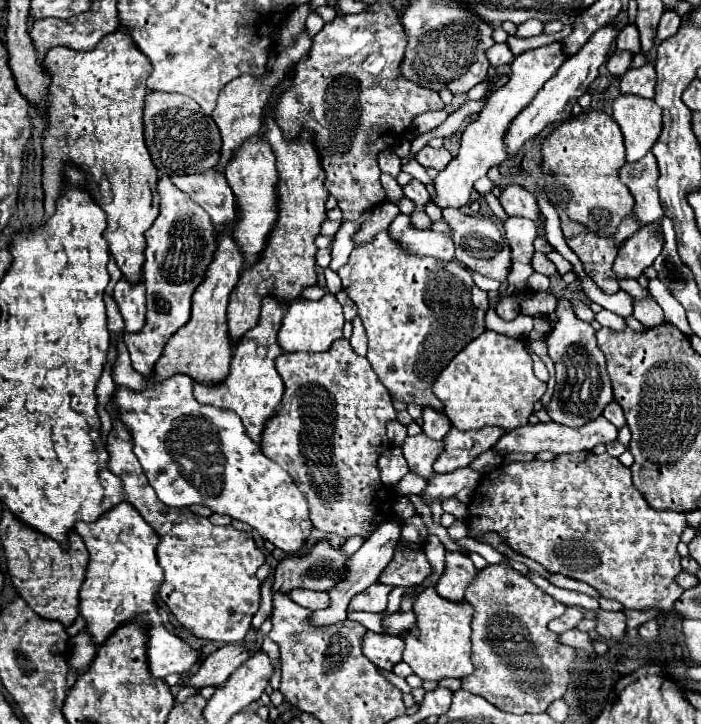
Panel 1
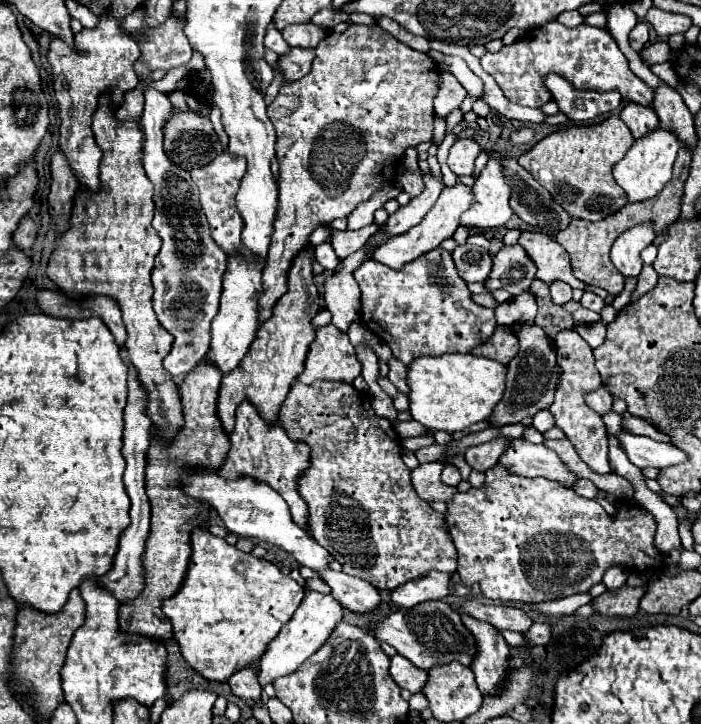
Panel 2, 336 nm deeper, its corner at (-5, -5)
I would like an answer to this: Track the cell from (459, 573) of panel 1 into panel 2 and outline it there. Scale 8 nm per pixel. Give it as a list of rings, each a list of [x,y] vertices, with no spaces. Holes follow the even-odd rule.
[[[462,613],[460,619],[476,639],[476,655],[470,665],[474,669],[476,683],[484,695],[492,695],[498,691],[502,675],[506,675],[506,659],[510,659],[510,647],[494,625],[484,623],[468,613]]]

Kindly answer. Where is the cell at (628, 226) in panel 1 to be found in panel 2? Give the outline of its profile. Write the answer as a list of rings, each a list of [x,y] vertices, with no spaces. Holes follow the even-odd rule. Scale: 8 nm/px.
[[[640,223],[632,227],[630,231],[624,231],[612,245],[610,259],[614,267],[624,277],[638,277],[638,271],[642,269],[640,251],[648,247],[654,239],[654,223]]]

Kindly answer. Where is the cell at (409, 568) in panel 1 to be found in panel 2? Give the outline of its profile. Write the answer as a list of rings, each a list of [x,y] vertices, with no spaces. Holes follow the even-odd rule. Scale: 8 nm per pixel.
[[[296,381],[278,415],[278,421],[290,435],[298,435],[310,447],[310,467],[298,477],[298,493],[308,505],[306,525],[310,535],[342,563],[342,571],[356,575],[376,589],[392,591],[398,585],[424,577],[428,571],[456,573],[458,555],[444,529],[444,517],[428,503],[422,503],[410,483],[410,469],[402,461],[402,443],[388,419],[374,413],[370,395],[340,381],[314,381],[304,385]]]

